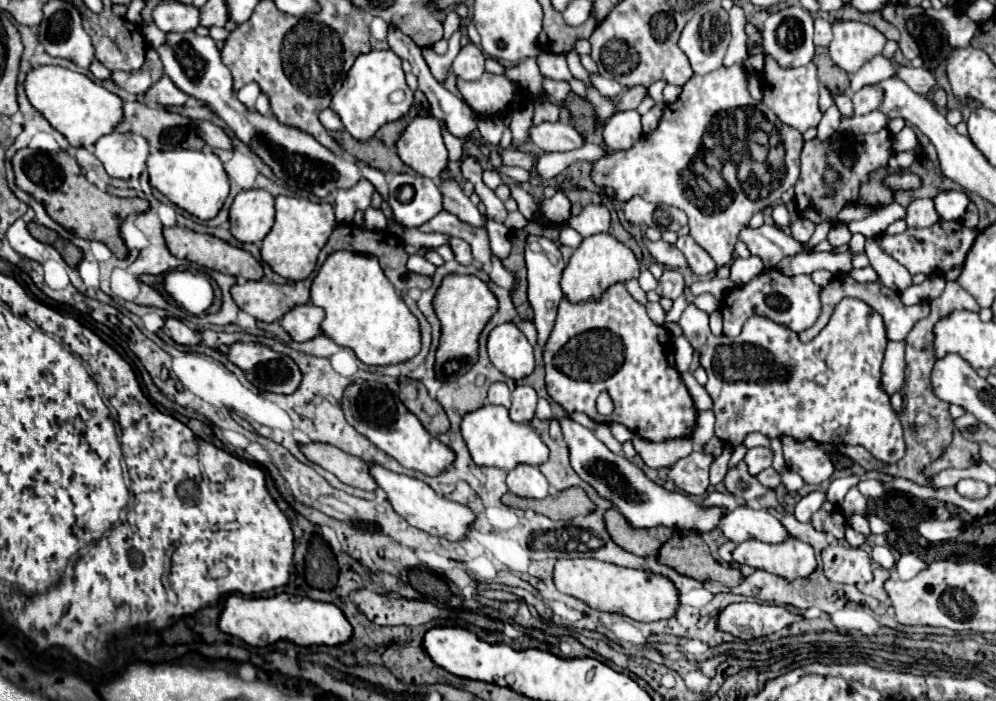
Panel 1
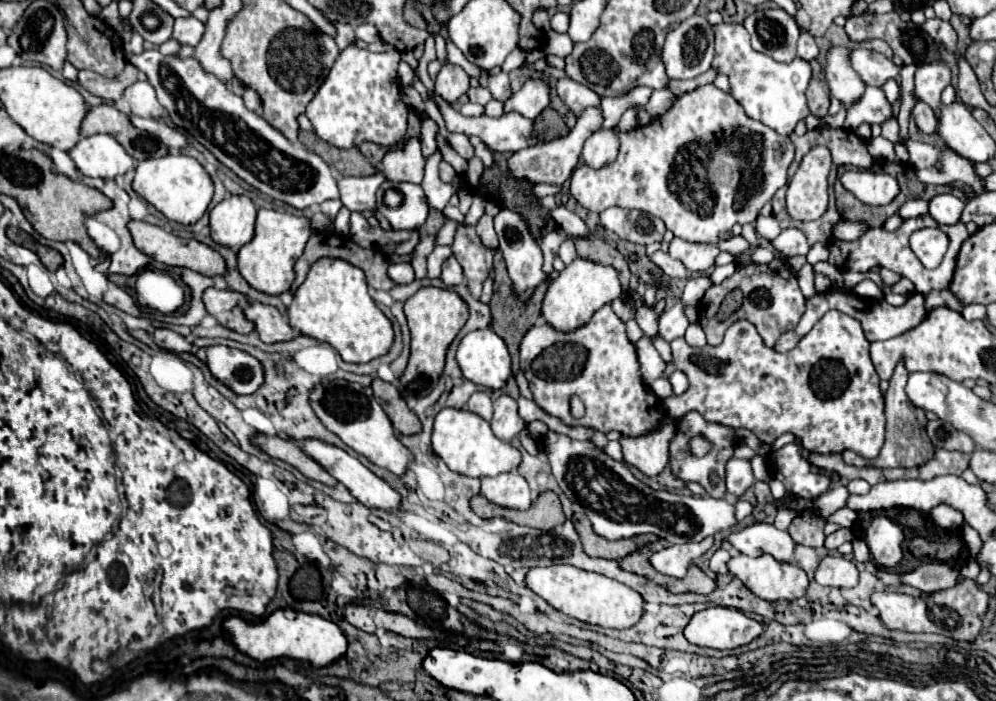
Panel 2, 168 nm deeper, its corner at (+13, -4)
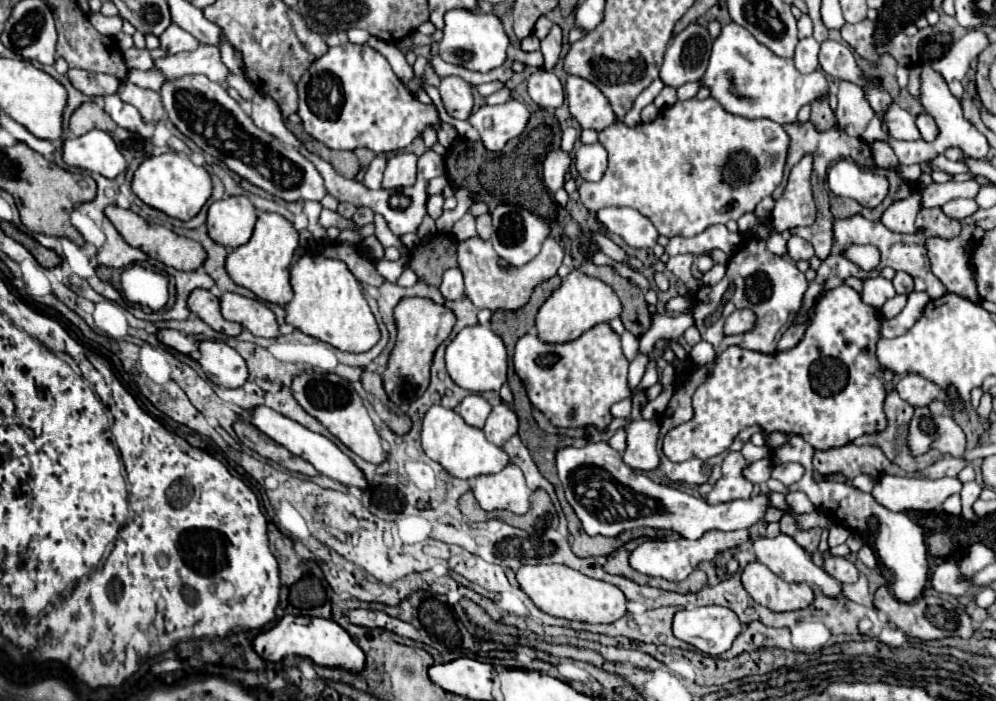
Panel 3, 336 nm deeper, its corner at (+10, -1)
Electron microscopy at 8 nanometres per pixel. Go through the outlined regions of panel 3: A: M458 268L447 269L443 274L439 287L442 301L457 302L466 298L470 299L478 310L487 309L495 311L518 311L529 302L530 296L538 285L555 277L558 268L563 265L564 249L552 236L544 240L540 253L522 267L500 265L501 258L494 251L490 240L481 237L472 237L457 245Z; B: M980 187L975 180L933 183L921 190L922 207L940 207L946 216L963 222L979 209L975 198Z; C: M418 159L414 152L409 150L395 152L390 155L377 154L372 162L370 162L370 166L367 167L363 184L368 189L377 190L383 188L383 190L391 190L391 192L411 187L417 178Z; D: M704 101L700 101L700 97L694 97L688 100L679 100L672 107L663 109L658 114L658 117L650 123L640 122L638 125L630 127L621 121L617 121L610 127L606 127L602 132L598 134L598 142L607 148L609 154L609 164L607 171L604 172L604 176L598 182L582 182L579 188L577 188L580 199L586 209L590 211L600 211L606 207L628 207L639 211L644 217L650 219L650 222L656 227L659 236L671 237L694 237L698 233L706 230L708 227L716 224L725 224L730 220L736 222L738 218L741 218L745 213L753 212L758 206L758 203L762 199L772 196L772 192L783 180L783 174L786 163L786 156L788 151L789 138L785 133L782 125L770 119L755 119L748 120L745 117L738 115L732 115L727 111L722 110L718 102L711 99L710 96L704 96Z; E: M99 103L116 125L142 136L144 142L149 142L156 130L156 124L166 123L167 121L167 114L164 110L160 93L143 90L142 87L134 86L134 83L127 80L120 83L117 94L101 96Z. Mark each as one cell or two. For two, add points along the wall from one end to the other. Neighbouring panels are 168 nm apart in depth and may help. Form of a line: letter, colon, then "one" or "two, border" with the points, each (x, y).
A: two, border (458, 267), (461, 272), (462, 289), (465, 295)
B: two, border (974, 199), (956, 197), (946, 201), (940, 207)
C: two, border (388, 155), (382, 174), (381, 187)
D: one
E: two, border (118, 94), (124, 102), (129, 103), (138, 112), (144, 121), (149, 121), (155, 125)

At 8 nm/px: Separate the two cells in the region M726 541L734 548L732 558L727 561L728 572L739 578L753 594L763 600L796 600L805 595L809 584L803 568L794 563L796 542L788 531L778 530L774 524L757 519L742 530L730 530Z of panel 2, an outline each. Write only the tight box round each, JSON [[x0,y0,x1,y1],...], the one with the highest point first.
[[726,519,796,562],[727,552,809,600]]

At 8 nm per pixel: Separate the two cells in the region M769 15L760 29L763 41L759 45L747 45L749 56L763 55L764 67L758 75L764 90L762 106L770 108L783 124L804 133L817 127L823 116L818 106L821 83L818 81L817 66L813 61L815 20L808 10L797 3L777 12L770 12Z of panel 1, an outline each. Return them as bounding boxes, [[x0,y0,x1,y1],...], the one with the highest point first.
[[761,3,815,68],[747,42,823,133]]

